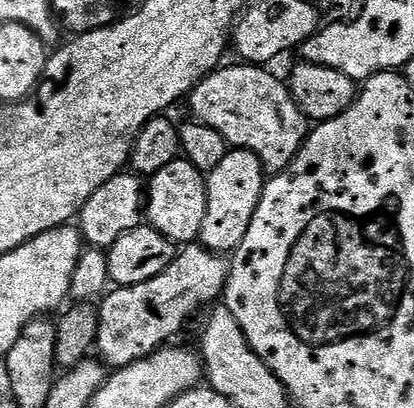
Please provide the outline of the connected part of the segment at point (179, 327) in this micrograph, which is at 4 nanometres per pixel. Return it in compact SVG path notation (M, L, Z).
M184 246L179 249L176 261L166 266L158 278L150 278L150 282L138 282L138 286L113 287L98 304L100 321L95 351L99 359L109 369L115 370L130 366L165 347L171 341L168 340L171 336L176 336L183 330L188 316L202 311L204 307L207 309L215 305L223 297L224 288L228 285L229 267L229 261L223 255L210 252L203 246Z

